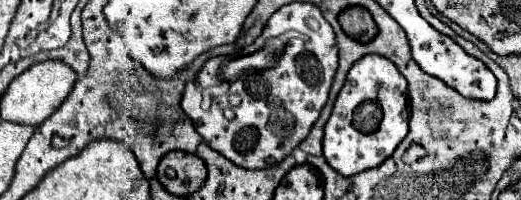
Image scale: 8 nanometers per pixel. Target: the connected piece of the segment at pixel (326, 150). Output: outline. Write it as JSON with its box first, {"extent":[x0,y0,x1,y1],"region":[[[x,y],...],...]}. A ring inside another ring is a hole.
{"extent":[323,55,409,177],"region":[[[365,55],[361,57],[347,73],[347,81],[343,89],[337,95],[333,113],[325,125],[325,137],[323,137],[323,155],[327,163],[341,173],[343,177],[353,177],[365,169],[381,165],[387,157],[393,155],[395,147],[405,139],[409,127],[405,121],[405,111],[409,109],[407,99],[407,81],[401,77],[399,69],[385,59],[383,55]]]}

